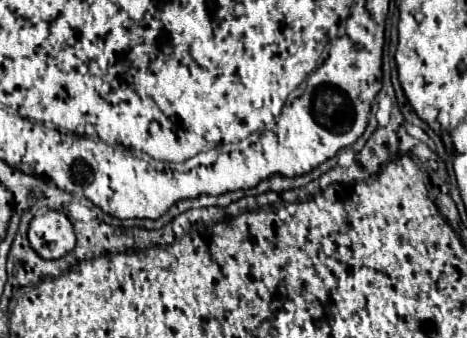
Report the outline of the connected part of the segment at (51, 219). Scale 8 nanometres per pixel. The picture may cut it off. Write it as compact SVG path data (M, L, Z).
M45 210L45 214L37 214L31 220L29 242L41 258L61 258L75 248L73 224L63 212Z

